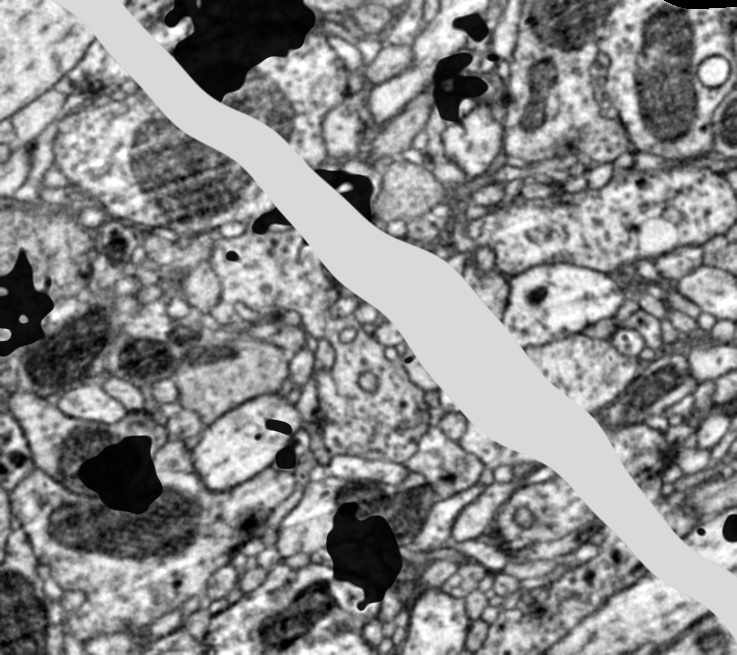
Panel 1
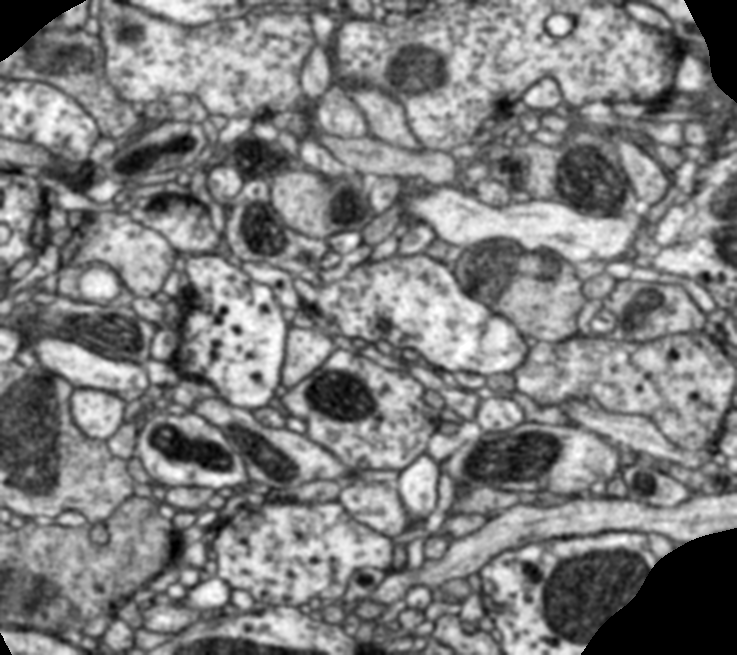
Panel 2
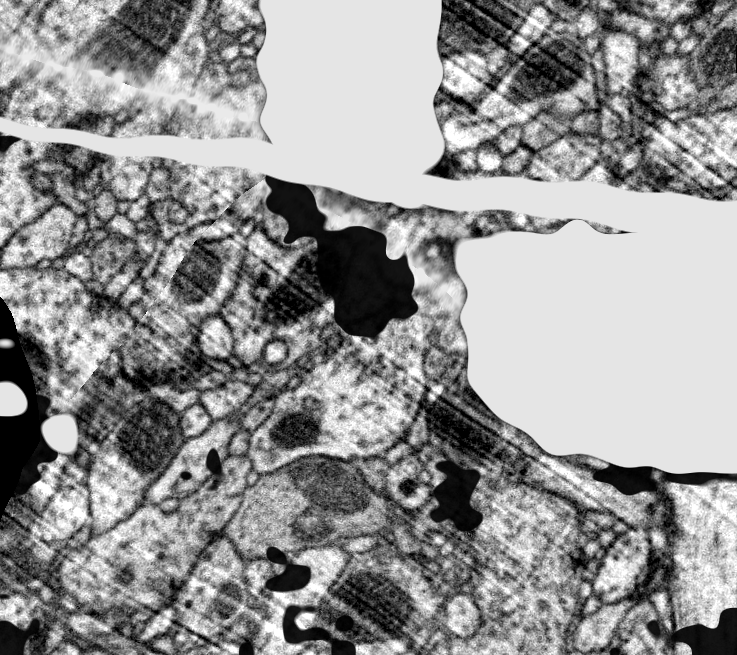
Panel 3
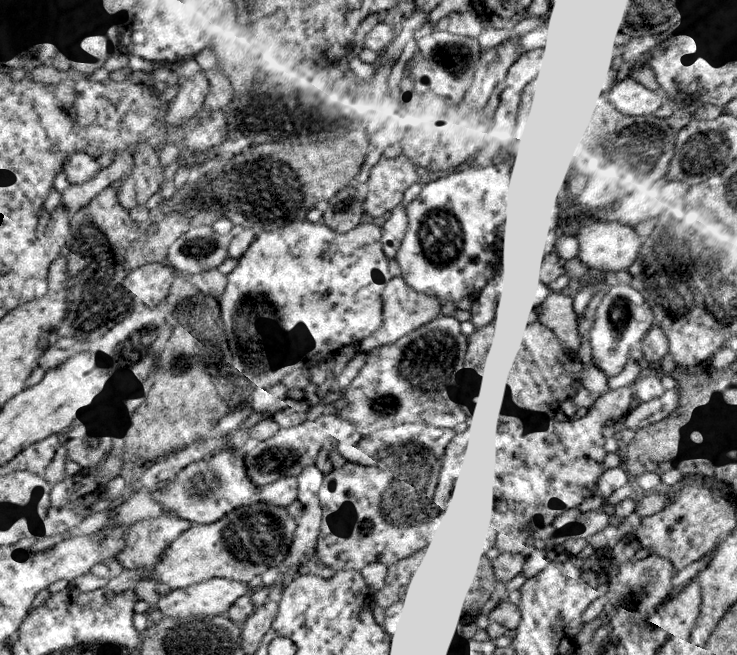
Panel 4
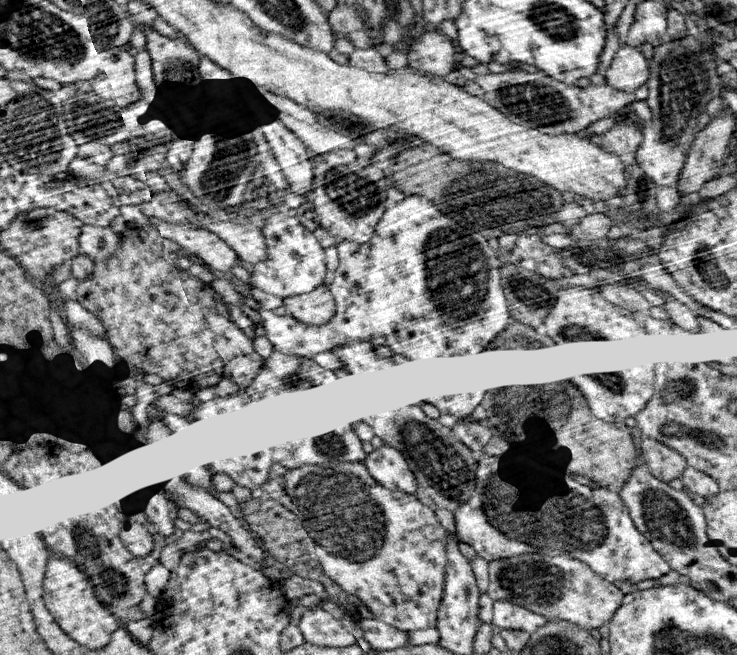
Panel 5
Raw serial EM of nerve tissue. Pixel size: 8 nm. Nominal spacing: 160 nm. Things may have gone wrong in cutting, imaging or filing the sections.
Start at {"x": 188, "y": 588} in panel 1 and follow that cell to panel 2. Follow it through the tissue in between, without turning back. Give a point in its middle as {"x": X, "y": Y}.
{"x": 684, "y": 381}

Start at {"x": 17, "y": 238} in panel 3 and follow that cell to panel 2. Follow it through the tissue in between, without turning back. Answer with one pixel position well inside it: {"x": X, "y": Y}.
{"x": 450, "y": 632}

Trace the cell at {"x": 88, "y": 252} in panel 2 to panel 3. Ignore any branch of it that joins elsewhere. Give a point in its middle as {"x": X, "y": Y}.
{"x": 558, "y": 167}

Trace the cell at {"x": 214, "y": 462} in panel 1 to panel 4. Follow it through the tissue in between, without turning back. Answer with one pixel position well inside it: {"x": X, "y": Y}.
{"x": 296, "y": 292}

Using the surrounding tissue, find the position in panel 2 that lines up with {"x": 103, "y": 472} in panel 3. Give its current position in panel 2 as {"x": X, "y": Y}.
{"x": 598, "y": 472}

